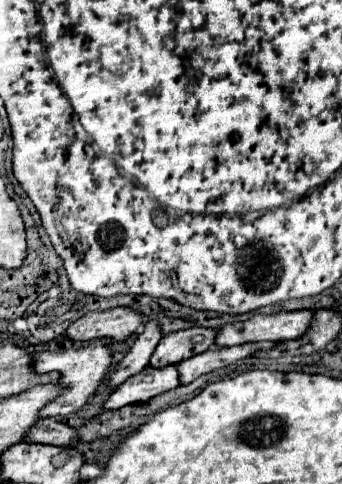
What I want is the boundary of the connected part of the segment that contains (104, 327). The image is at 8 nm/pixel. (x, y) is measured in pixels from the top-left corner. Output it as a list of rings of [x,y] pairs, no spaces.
[[[114,308],[104,312],[88,312],[80,320],[72,322],[66,330],[66,338],[74,342],[110,338],[114,342],[124,342],[132,336],[142,320],[130,312],[130,308]]]

